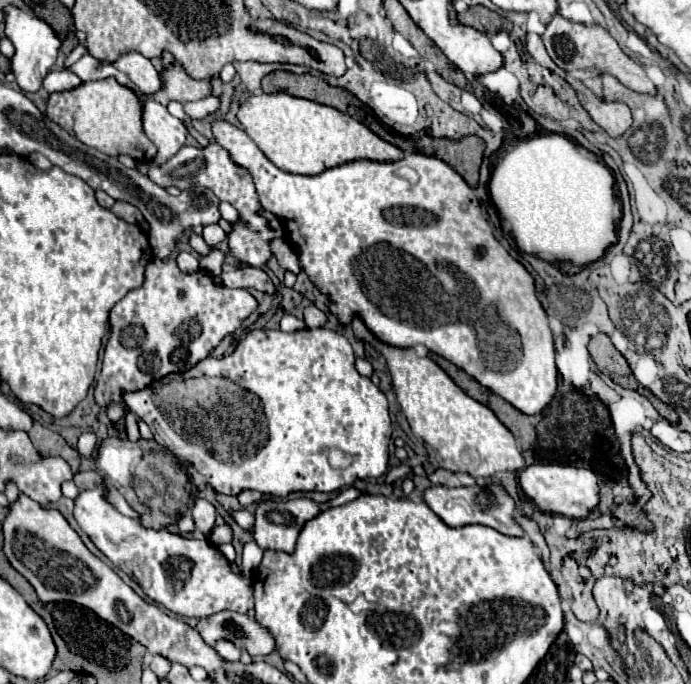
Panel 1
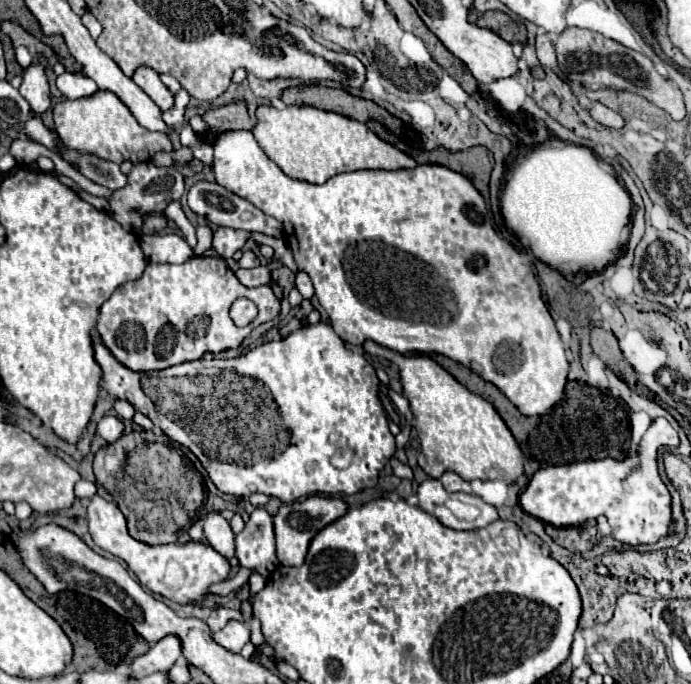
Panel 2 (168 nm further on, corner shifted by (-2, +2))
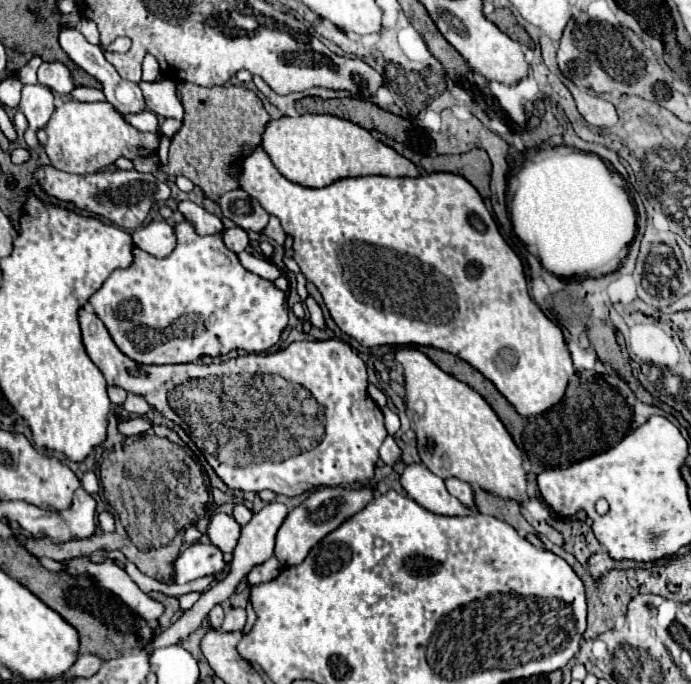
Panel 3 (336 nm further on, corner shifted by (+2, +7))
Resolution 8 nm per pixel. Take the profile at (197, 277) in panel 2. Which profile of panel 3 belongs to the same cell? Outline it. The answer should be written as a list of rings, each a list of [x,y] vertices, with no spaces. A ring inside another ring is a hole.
[[[186,221],[174,225],[174,229],[178,245],[172,255],[156,259],[134,249],[134,263],[128,269],[116,269],[88,301],[116,347],[136,363],[194,363],[202,355],[220,357],[232,349],[246,349],[250,353],[270,349],[288,323],[284,291],[274,287],[272,281],[246,271],[236,253],[226,249],[218,235],[200,237]]]

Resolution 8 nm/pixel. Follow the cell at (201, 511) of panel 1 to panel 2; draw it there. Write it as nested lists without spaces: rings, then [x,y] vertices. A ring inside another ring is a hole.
[[[206,514],[204,536],[206,536],[208,544],[216,552],[220,552],[224,558],[230,560],[234,556],[234,532],[232,532],[228,520],[224,520],[220,514]]]

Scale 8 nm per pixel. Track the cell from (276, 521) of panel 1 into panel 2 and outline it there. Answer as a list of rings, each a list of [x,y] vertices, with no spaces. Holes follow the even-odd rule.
[[[308,496],[306,500],[298,500],[294,504],[284,504],[280,512],[274,516],[276,528],[276,556],[284,566],[302,566],[308,554],[308,546],[312,538],[328,524],[338,520],[348,512],[348,504],[342,498],[324,498],[324,496]]]

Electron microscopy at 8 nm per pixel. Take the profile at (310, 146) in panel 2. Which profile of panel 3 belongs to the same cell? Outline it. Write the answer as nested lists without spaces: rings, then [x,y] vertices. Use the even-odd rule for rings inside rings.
[[[304,113],[296,117],[284,115],[280,119],[272,119],[262,133],[262,147],[268,153],[270,161],[286,179],[306,187],[326,187],[336,179],[360,175],[388,175],[388,177],[420,175],[412,161],[408,161],[382,141],[374,139],[370,131],[334,115]]]

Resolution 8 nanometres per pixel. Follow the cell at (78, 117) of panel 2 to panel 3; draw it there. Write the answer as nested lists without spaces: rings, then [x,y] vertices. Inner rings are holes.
[[[68,101],[58,105],[46,125],[46,133],[46,153],[52,165],[66,173],[94,173],[98,169],[112,165],[118,157],[136,159],[152,155],[160,145],[160,135],[148,135],[138,131],[108,101]]]

